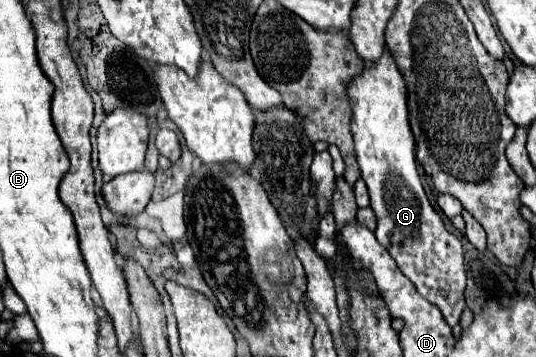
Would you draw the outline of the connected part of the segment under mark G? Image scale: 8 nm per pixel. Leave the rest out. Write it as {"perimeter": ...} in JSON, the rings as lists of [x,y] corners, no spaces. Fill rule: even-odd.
{"perimeter":[[[385,47],[383,55],[361,75],[347,83],[347,97],[351,103],[351,133],[355,141],[355,155],[361,175],[367,183],[371,209],[377,215],[377,241],[391,253],[401,273],[415,285],[419,295],[437,305],[445,321],[453,327],[459,323],[465,307],[465,269],[463,245],[447,231],[441,215],[429,203],[415,161],[415,139],[407,119],[407,91],[403,75],[391,51]]]}

